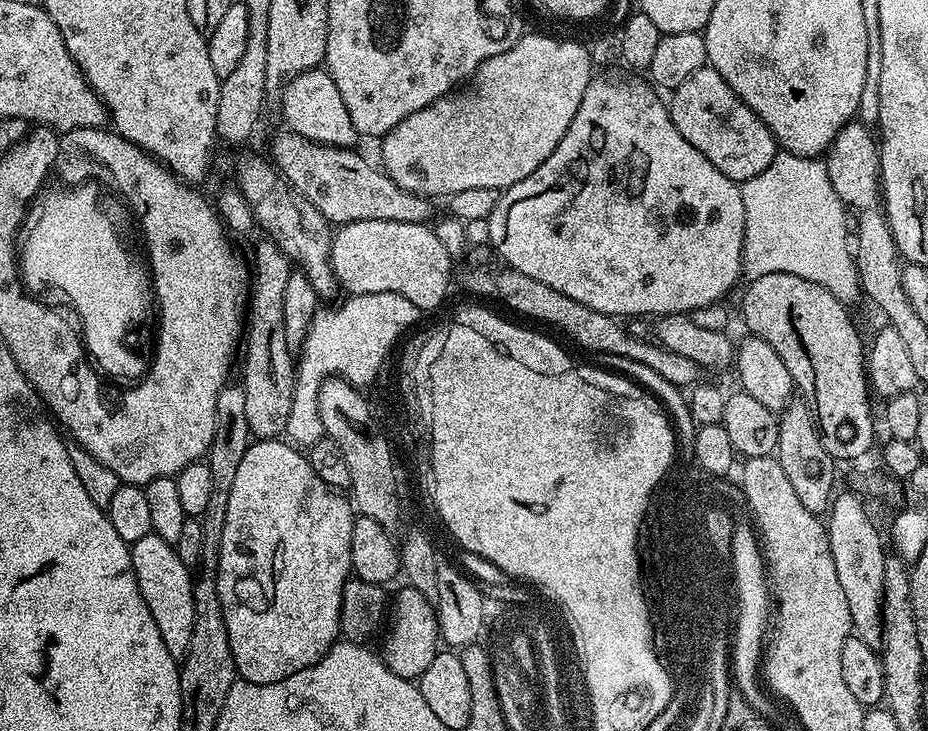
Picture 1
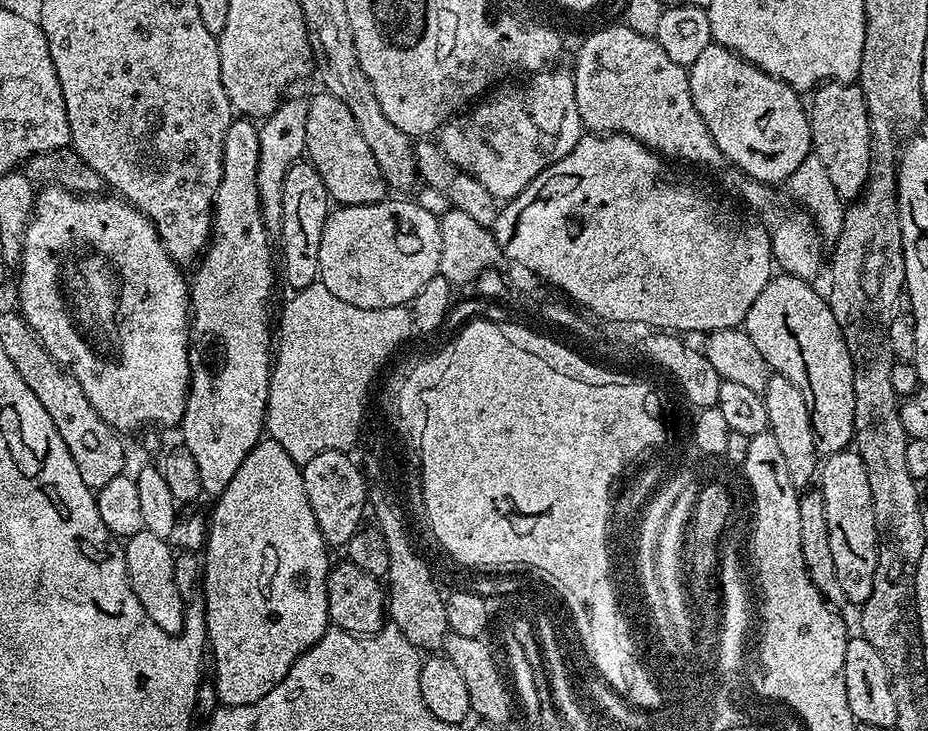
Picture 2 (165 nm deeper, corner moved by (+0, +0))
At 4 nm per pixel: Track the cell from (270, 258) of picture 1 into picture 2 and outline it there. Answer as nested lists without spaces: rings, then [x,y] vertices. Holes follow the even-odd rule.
[[[285,98],[270,115],[263,117],[258,128],[258,198],[264,224],[272,234],[279,233],[282,222],[282,182],[286,182],[290,166],[305,155],[307,113],[307,99]]]

